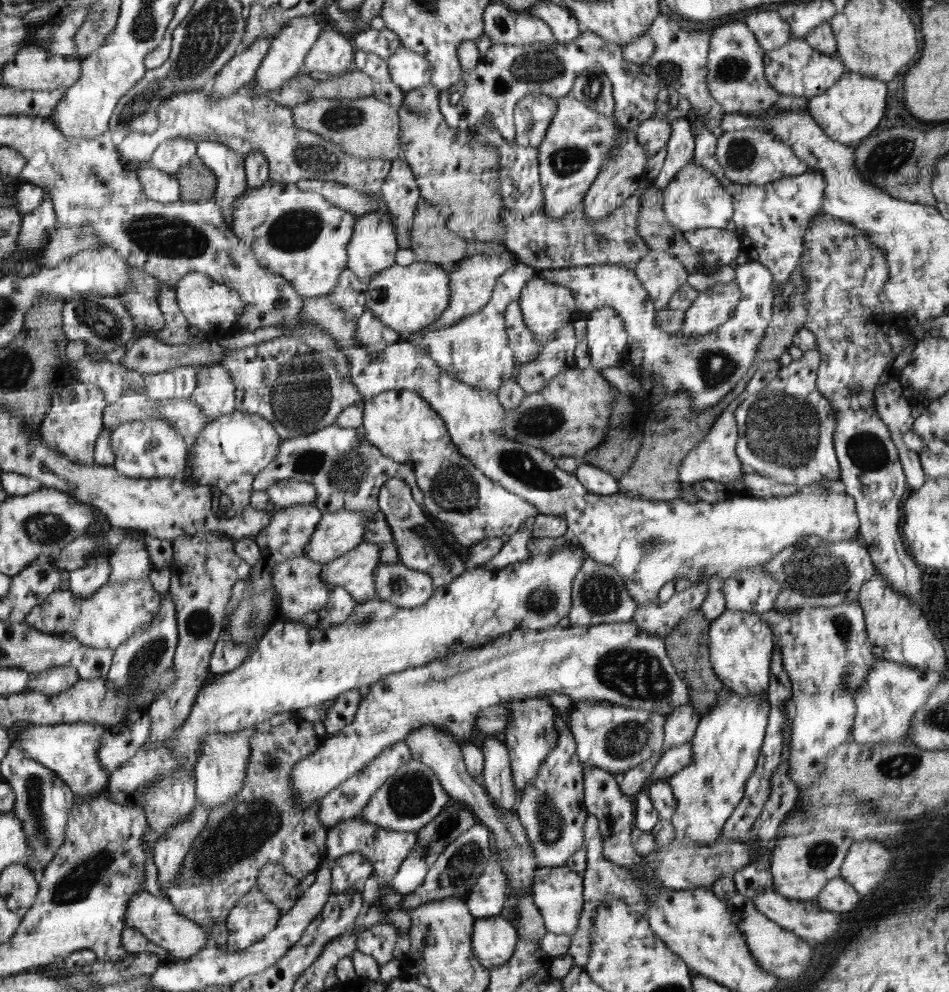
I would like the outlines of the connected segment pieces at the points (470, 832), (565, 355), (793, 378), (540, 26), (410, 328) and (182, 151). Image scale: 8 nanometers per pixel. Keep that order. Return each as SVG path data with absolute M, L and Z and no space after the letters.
M480 822L471 826L464 834L460 834L454 842L446 846L440 857L431 865L423 886L414 894L404 895L404 910L411 914L426 902L446 898L464 898L484 873L486 864L488 864L488 860L492 856L492 852L490 852L492 842L492 834L489 828L486 828Z
M563 326L556 338L543 345L535 360L520 365L516 382L525 394L530 395L543 390L554 376L576 369L574 358L576 344L578 344L578 339L574 335L574 327Z
M817 349L803 351L802 358L781 366L770 385L752 394L735 411L739 428L736 452L742 463L782 484L795 484L804 491L815 491L821 480L835 480L841 476L834 445L834 409L816 388L819 368Z
M490 2L484 12L486 35L492 46L496 44L524 44L540 42L544 45L557 44L557 39L546 22L528 14L515 11L504 3Z
M416 260L409 265L394 263L371 276L365 308L371 310L384 326L397 332L400 337L411 334L434 323L447 310L450 306L450 282L450 275L435 263Z
M172 138L161 143L148 162L155 170L175 176L196 154L196 142L187 138Z

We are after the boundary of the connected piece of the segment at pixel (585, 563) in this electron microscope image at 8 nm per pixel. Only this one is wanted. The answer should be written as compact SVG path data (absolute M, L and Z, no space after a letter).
M590 557L582 559L582 566L571 582L572 606L568 618L571 624L591 627L598 624L625 623L633 618L637 602L627 591L623 578L613 566L596 562Z

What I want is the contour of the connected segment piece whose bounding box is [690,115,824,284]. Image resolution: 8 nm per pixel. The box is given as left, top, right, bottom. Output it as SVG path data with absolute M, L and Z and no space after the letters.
M693 115L690 118L695 133L696 163L718 177L731 193L735 207L735 230L740 239L741 250L749 261L759 262L772 273L773 284L785 284L801 259L803 234L808 230L813 217L821 212L824 193L823 175L805 173L762 185L738 184L728 180L724 168L720 166L718 156L715 156L718 136L702 119L696 119Z

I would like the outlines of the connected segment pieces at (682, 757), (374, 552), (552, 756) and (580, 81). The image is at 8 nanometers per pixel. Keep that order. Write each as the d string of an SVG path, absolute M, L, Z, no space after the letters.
M691 742L681 744L677 747L666 747L654 765L651 775L645 780L646 787L656 781L666 780L675 772L681 771L691 763Z
M362 542L346 555L321 567L321 583L345 588L360 604L376 597L375 568L382 553L378 543Z
M556 712L555 727L559 738L540 767L535 782L523 790L516 804L517 813L527 829L528 840L536 848L539 867L566 866L568 859L586 842L585 826L589 813L584 806L584 763L579 759L575 737Z
M597 62L579 74L570 95L576 100L583 101L596 112L611 116L615 109L612 85L611 80L605 76L601 64Z

